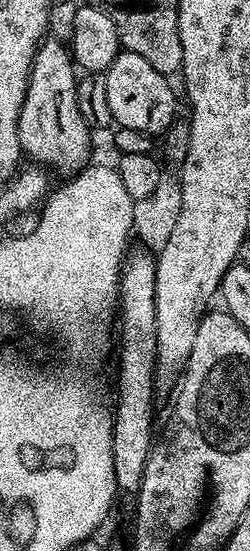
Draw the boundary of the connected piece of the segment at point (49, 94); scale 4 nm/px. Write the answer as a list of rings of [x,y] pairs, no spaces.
[[[43,39],[34,55],[28,90],[20,110],[18,145],[27,157],[30,155],[34,159],[31,161],[35,165],[55,168],[62,178],[77,175],[92,160],[92,129],[84,122],[84,114],[80,114],[80,102],[76,102],[77,85],[76,65],[69,47],[60,40]]]

